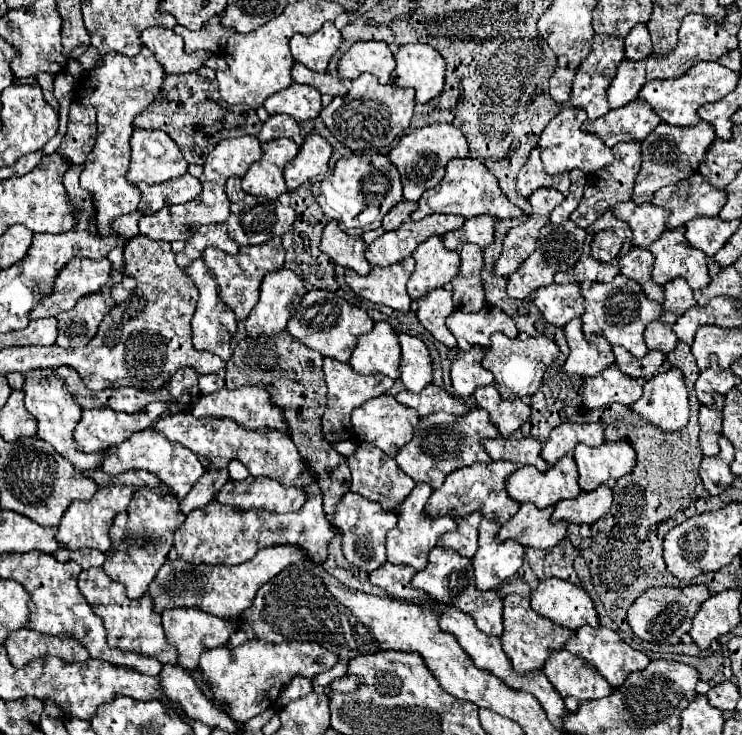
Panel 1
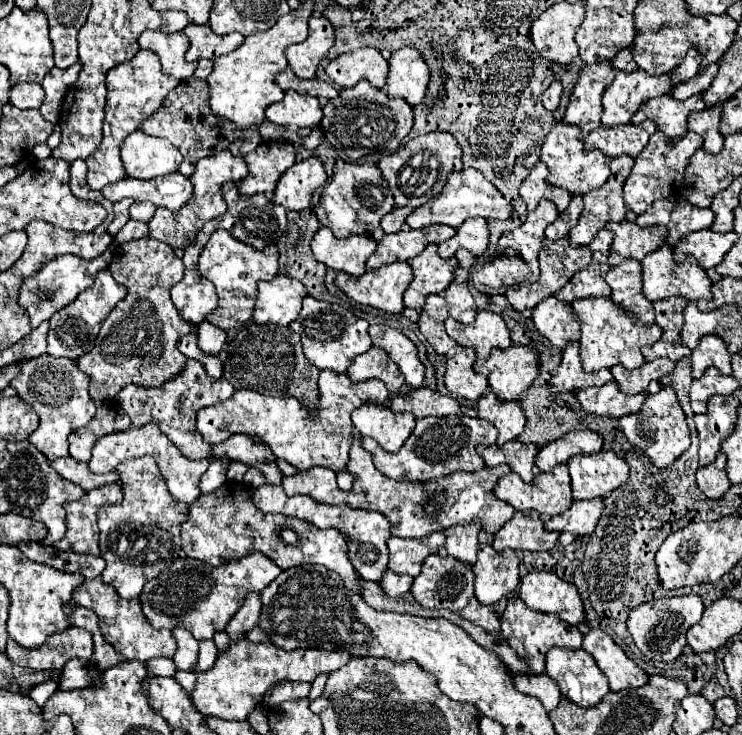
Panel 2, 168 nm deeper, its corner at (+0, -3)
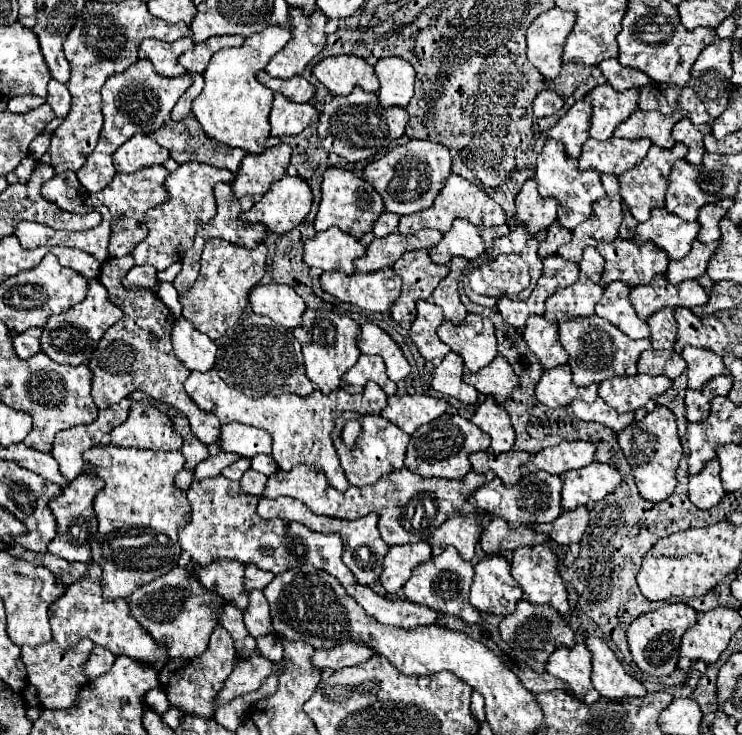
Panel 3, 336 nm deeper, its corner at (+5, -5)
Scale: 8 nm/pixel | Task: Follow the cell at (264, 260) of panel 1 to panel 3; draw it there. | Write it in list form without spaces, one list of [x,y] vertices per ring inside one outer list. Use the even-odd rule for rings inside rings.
[[[209,239],[201,255],[201,273],[193,289],[179,297],[183,305],[183,317],[189,319],[201,333],[211,339],[219,339],[227,329],[231,329],[243,315],[249,291],[265,275],[267,247],[259,243],[255,249],[245,249],[223,239]]]

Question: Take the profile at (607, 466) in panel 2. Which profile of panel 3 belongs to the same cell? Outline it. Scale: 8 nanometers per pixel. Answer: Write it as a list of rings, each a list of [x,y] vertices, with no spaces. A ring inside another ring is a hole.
[[[593,461],[591,465],[563,475],[561,507],[575,509],[579,505],[593,505],[621,485],[621,475],[607,463]]]

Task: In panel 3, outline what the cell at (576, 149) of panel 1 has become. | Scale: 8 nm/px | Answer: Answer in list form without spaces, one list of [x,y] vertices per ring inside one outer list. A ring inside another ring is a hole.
[[[547,139],[541,155],[537,157],[535,181],[543,197],[555,197],[561,203],[557,221],[567,229],[575,229],[579,223],[583,223],[591,215],[591,205],[605,195],[599,175],[595,171],[581,171],[577,167],[577,159],[569,159],[569,155],[565,155],[565,145],[555,139]]]

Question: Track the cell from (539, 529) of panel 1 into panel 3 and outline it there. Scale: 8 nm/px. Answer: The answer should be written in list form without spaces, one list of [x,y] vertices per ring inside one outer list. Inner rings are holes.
[[[493,517],[489,527],[481,533],[481,549],[487,555],[497,555],[503,551],[513,551],[521,545],[533,545],[533,543],[547,543],[549,535],[535,533],[531,527],[519,527],[511,529],[505,519]]]

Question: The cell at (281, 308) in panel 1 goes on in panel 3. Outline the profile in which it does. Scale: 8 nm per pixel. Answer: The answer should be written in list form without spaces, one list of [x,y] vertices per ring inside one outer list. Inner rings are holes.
[[[277,283],[257,285],[249,293],[249,303],[257,315],[265,315],[287,329],[299,327],[305,311],[305,301],[289,285]]]

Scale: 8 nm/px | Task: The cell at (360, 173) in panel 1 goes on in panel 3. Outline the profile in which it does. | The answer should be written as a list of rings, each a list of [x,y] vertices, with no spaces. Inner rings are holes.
[[[327,167],[327,171],[323,175],[321,191],[323,191],[323,199],[321,199],[319,211],[313,221],[317,231],[325,231],[329,227],[339,227],[343,233],[349,233],[349,235],[361,239],[365,233],[371,233],[373,223],[383,213],[383,199],[375,191],[375,187],[351,171],[345,171],[339,167]]]

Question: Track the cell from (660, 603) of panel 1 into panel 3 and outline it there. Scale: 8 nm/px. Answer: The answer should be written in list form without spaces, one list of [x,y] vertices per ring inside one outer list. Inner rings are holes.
[[[671,603],[657,611],[651,611],[649,615],[639,615],[627,629],[627,641],[635,665],[647,675],[655,675],[655,677],[671,675],[679,661],[681,637],[691,625],[695,625],[695,621],[697,621],[695,609],[691,609],[685,603]]]

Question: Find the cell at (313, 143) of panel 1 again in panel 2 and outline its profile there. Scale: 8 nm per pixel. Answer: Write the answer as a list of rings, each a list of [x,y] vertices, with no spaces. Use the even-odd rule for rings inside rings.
[[[304,159],[294,163],[276,185],[272,203],[282,205],[288,211],[302,211],[310,207],[312,193],[326,183],[326,173],[320,159]]]

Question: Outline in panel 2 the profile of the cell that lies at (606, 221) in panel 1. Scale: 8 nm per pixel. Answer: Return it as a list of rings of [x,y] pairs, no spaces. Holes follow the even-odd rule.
[[[606,229],[598,231],[598,235],[588,245],[592,251],[592,261],[584,269],[580,269],[564,289],[556,293],[556,299],[562,299],[566,303],[574,299],[586,299],[586,297],[608,297],[610,287],[606,285],[604,277],[610,271],[608,255],[610,255],[610,233]]]

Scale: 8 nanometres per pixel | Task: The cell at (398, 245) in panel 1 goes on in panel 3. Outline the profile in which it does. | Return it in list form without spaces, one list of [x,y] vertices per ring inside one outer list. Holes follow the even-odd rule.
[[[425,229],[415,235],[401,235],[401,233],[391,233],[383,239],[373,239],[373,243],[367,247],[367,253],[355,261],[355,269],[361,273],[371,273],[379,271],[383,267],[391,267],[403,253],[413,251],[413,249],[429,249],[435,247],[441,241],[443,233]]]

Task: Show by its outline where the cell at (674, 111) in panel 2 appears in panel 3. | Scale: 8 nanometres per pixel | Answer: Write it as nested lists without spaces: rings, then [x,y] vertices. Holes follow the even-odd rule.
[[[637,109],[627,121],[623,121],[615,129],[615,137],[623,139],[651,139],[653,145],[659,147],[673,147],[675,139],[671,137],[671,129],[677,121],[685,119],[685,111],[675,111],[671,115],[663,115],[659,111],[641,111]]]

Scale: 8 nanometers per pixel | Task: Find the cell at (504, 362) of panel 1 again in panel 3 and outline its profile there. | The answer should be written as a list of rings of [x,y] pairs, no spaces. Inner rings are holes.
[[[497,355],[481,371],[477,371],[477,373],[465,371],[463,381],[467,385],[473,385],[477,391],[495,397],[497,403],[503,403],[511,395],[511,391],[517,387],[519,377],[507,359],[503,355]]]

